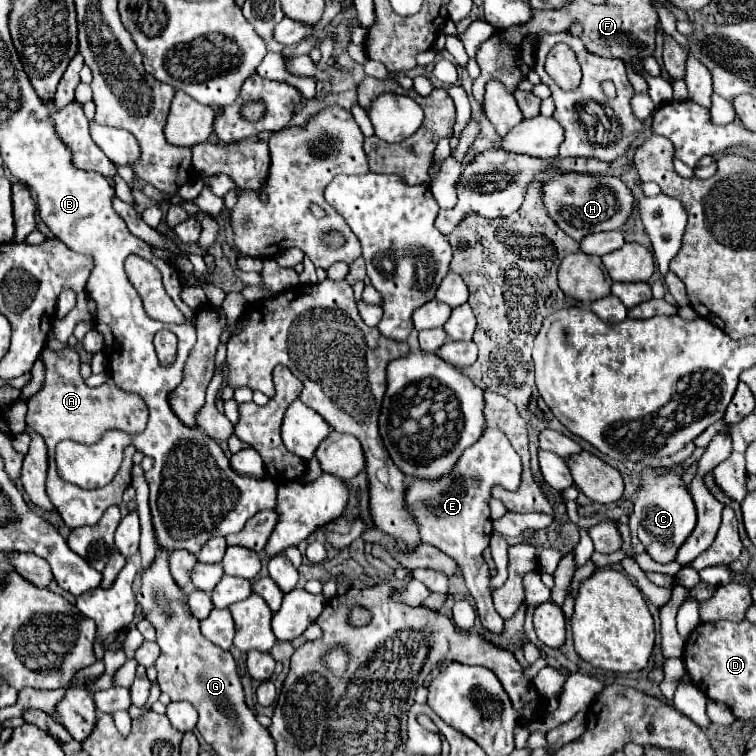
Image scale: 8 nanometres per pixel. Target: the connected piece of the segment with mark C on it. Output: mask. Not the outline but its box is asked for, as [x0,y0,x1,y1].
[635,466,697,564]

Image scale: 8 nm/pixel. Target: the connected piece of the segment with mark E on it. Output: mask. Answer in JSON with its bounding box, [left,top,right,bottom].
[405,430,521,558]

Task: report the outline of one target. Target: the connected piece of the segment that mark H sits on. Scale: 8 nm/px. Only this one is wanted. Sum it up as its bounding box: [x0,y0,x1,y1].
[543,170,635,242]

